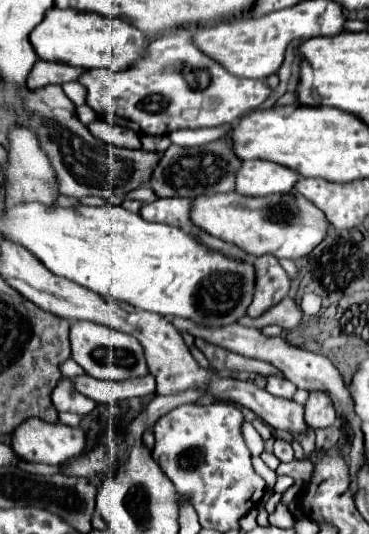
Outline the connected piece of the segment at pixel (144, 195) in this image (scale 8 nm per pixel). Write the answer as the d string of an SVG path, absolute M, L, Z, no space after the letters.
M149 185L139 187L135 193L129 193L127 197L129 197L129 199L139 199L139 201L143 201L143 203L147 203L147 201L155 201L155 199L157 199L157 197L155 197L155 191L151 191Z

